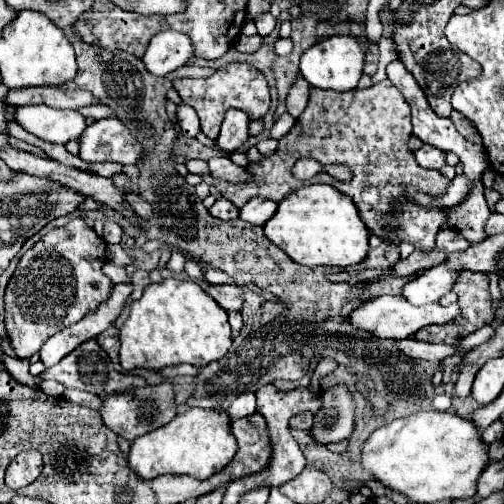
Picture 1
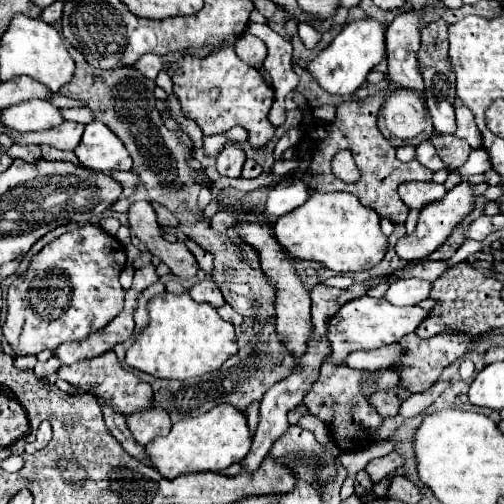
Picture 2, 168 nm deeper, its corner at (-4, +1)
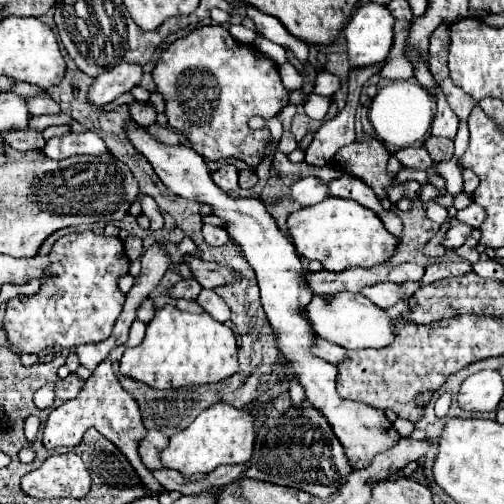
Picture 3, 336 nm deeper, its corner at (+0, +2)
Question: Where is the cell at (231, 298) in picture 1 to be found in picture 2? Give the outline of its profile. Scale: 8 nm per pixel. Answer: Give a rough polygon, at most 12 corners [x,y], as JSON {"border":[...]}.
{"border":[[211,279],[195,283],[189,295],[197,303],[221,307],[225,303]]}

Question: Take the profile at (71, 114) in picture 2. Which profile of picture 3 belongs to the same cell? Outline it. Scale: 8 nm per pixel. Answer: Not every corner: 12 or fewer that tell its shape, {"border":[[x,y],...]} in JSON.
{"border":[[51,96],[27,98],[29,112],[63,114]]}

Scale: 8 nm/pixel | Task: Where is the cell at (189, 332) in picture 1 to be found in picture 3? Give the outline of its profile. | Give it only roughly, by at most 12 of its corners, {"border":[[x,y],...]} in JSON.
{"border":[[165,304],[121,374],[151,388],[239,370],[235,334]]}

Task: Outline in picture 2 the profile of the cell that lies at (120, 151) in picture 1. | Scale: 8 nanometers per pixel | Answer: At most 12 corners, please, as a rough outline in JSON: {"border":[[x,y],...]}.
{"border":[[91,121],[73,149],[95,171],[129,171],[125,145]]}

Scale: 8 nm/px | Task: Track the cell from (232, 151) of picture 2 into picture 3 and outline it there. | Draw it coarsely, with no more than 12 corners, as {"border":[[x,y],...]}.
{"border":[[217,168],[213,180],[229,194],[239,188],[237,168]]}

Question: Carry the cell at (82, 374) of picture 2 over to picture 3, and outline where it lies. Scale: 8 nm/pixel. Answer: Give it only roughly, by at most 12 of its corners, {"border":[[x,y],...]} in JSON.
{"border":[[111,362],[47,420],[43,444],[73,448],[95,426],[149,490],[161,484],[137,446],[147,432],[139,404]]}

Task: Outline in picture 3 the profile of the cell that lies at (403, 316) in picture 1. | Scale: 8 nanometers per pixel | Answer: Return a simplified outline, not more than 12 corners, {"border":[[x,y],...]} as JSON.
{"border":[[361,294],[313,296],[307,318],[319,338],[349,350],[395,338],[385,308]]}

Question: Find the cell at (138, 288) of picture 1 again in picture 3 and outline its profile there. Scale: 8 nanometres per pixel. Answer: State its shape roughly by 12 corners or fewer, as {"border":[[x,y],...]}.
{"border":[[135,320],[129,332],[129,346],[139,346],[145,336],[145,324]]}

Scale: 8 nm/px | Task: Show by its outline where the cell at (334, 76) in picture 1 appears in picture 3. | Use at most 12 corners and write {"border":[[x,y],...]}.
{"border":[[361,6],[345,26],[349,68],[385,62],[395,18]]}

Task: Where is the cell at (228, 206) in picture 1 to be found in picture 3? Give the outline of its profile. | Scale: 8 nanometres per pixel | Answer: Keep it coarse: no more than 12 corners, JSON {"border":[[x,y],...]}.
{"border":[[203,226],[203,238],[209,246],[229,242],[225,228]]}

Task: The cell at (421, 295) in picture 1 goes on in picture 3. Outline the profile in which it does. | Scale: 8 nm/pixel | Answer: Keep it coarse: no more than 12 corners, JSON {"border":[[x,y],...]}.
{"border":[[375,284],[361,292],[373,304],[389,308],[401,300],[401,284]]}

